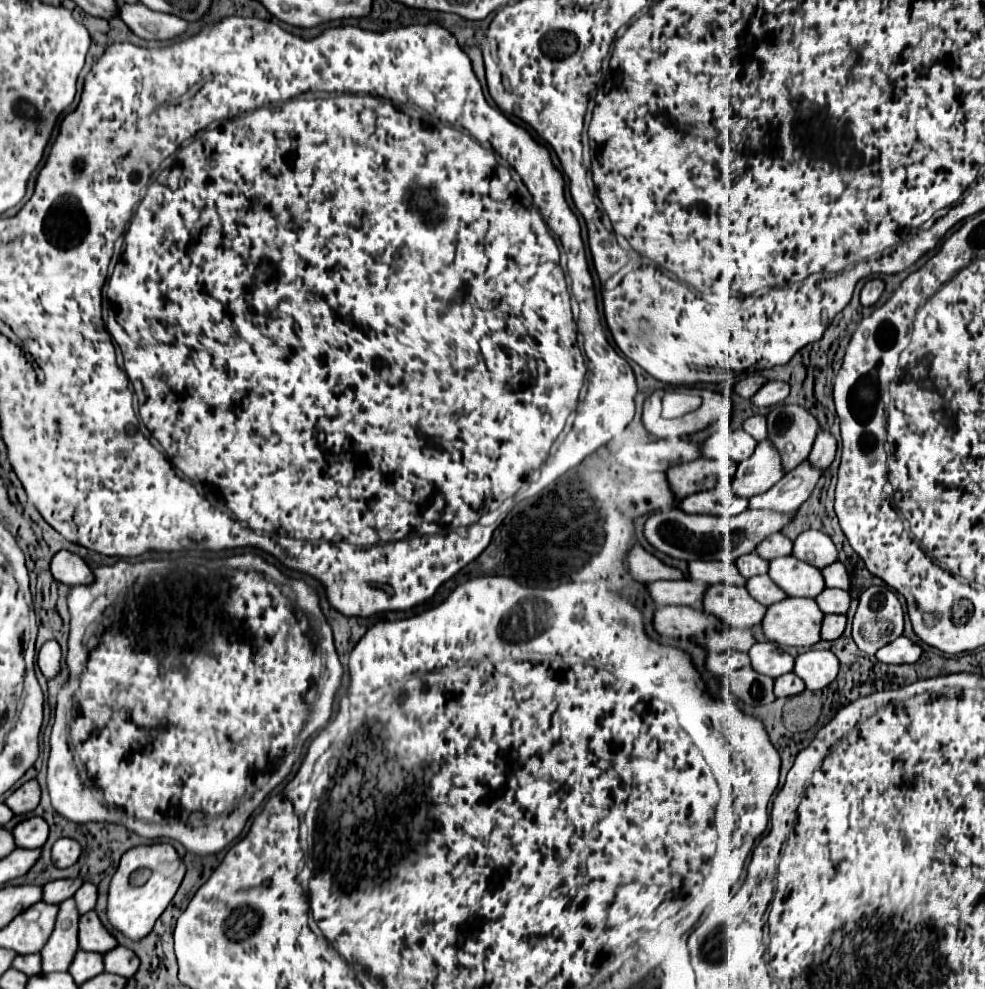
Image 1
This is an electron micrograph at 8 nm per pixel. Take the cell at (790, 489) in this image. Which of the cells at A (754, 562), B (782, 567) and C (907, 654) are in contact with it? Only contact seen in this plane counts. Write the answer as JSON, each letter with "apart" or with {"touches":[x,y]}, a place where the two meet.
{"A":"apart","B":"apart","C":"apart"}

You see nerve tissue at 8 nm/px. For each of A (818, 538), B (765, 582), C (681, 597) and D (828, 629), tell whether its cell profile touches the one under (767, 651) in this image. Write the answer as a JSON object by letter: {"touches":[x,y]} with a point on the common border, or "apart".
{"A":"apart","B":"apart","C":"apart","D":"apart"}

